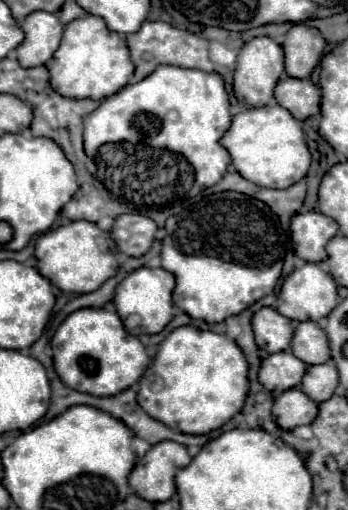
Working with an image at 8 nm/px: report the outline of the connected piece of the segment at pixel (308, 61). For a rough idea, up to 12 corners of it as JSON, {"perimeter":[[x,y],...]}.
{"perimeter":[[294,24],[282,44],[286,72],[310,78],[326,40],[318,28]]}

